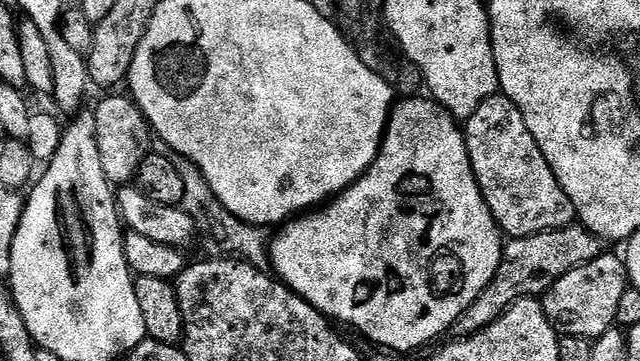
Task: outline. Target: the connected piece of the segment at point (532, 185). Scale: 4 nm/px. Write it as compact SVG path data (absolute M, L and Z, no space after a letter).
M503 94L490 97L463 125L464 141L470 154L472 169L496 226L505 237L529 236L567 228L576 220L570 198L562 190L554 170L546 162L534 134L526 130L526 122Z

